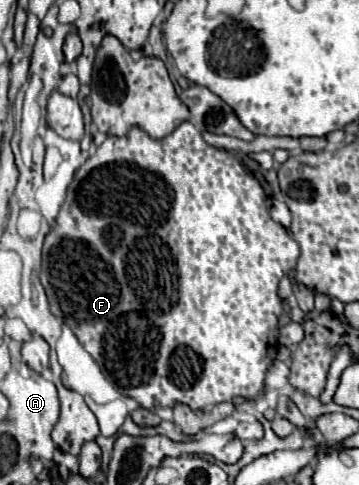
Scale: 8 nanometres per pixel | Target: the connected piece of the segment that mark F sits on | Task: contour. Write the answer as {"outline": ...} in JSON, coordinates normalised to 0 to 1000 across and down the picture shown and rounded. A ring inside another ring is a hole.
{"outline":[[[521,247],[529,254],[504,254],[460,287],[421,287],[387,262],[370,262],[348,282],[298,282],[287,299],[270,303],[265,320],[214,348],[187,390],[187,410],[153,452],[153,468],[142,468],[120,505],[114,584],[131,600],[142,645],[153,654],[170,645],[220,707],[270,744],[287,773],[326,798],[326,806],[376,823],[415,847],[432,847],[432,827],[448,839],[515,831],[532,843],[565,843],[577,835],[649,827],[655,819],[699,823],[733,806],[733,781],[772,715],[755,687],[772,687],[772,662],[788,641],[783,616],[772,612],[772,588],[783,571],[822,551],[833,530],[833,505],[788,464],[755,452],[738,394],[705,357],[688,353],[655,320],[577,299],[529,247]]]}

